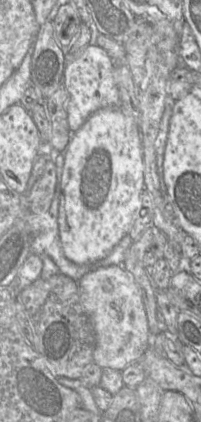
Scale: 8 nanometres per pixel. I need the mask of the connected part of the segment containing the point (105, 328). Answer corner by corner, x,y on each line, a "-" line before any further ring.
111,265
88,272
79,281
81,305
93,327
93,362
100,368
122,371
141,359
150,347
150,331
141,291
122,265

